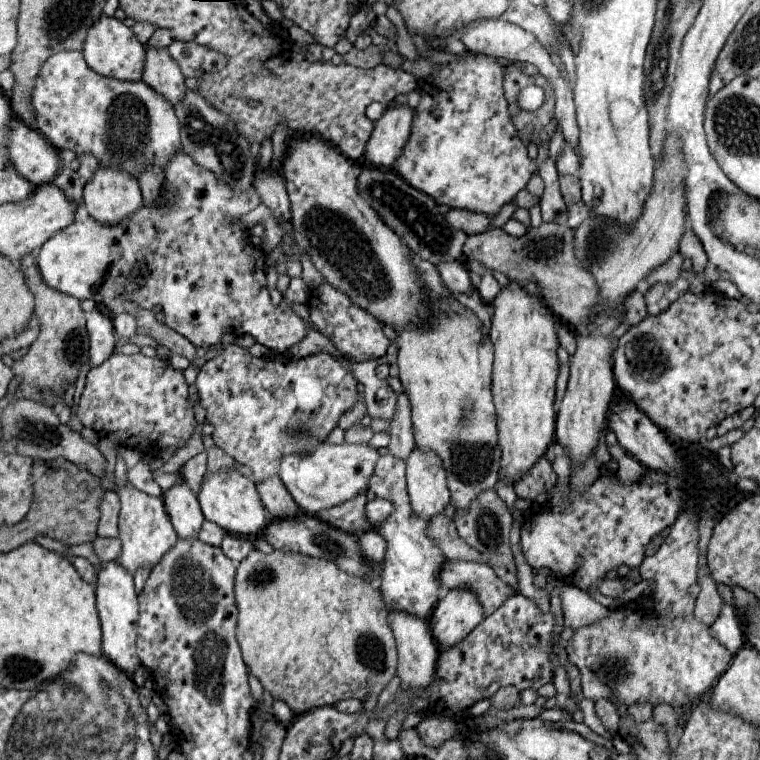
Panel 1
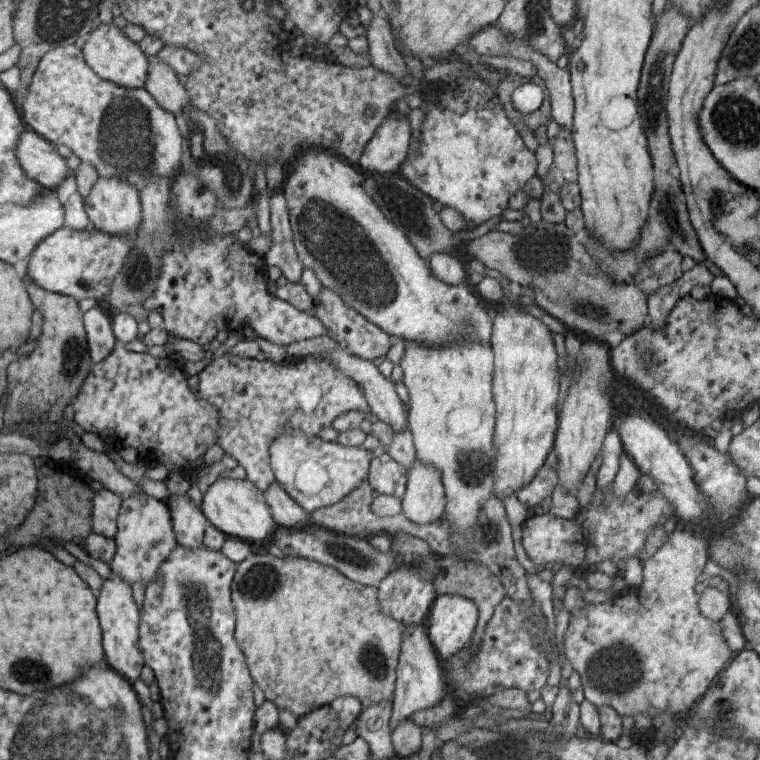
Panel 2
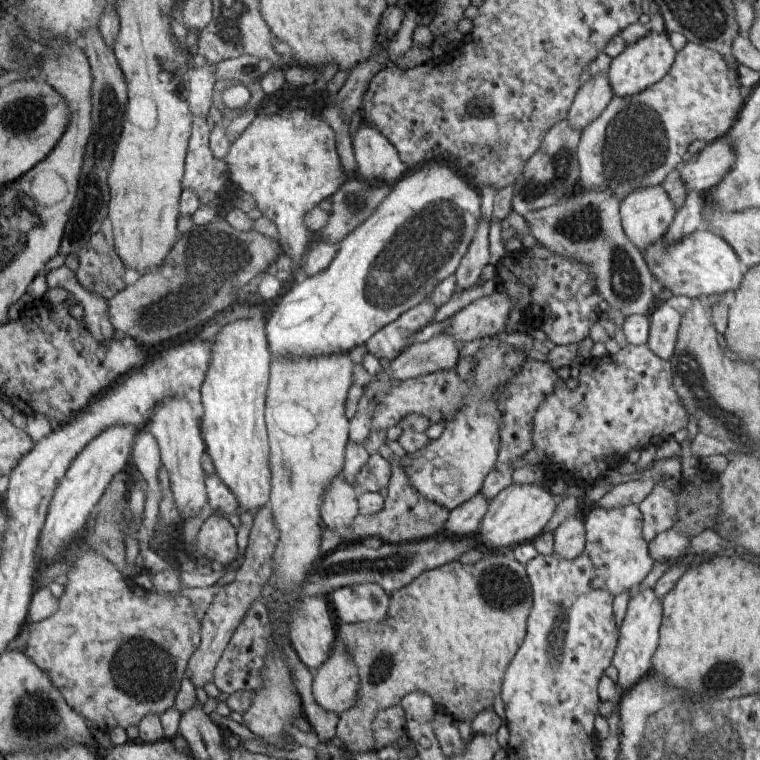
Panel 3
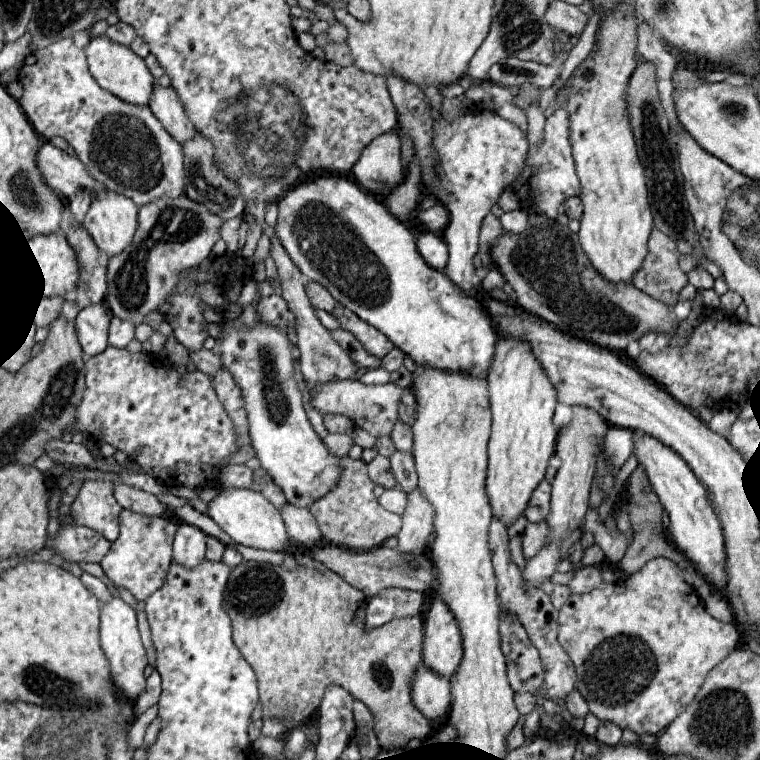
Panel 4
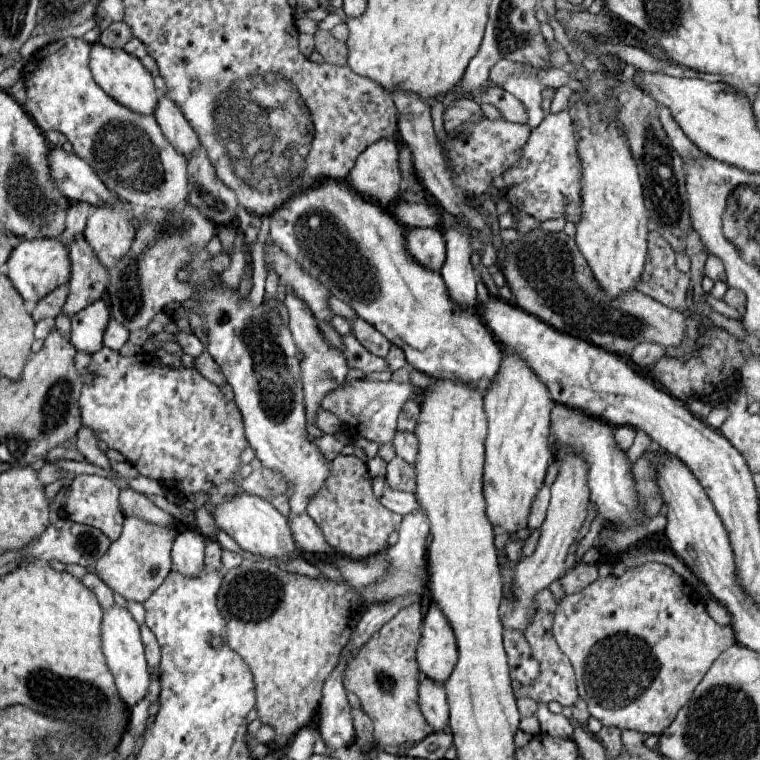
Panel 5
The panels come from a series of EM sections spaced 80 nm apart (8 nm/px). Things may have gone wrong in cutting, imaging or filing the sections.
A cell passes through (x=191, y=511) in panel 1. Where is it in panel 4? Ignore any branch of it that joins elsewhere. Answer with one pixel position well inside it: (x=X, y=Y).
(x=190, y=543)

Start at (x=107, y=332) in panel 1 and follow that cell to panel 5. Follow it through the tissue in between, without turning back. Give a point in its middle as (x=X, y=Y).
(x=88, y=330)

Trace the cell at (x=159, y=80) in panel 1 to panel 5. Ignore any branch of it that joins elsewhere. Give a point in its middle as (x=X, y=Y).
(x=179, y=133)

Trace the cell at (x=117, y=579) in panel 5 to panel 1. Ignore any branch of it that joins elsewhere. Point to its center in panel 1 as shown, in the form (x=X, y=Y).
(x=146, y=533)

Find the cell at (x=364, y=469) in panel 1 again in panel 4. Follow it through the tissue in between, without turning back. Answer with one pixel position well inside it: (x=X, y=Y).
(x=262, y=360)

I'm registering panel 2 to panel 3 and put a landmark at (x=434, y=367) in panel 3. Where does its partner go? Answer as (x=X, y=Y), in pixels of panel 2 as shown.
(x=325, y=367)

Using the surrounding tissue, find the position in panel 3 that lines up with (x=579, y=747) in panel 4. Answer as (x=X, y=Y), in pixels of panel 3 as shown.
(x=180, y=747)

